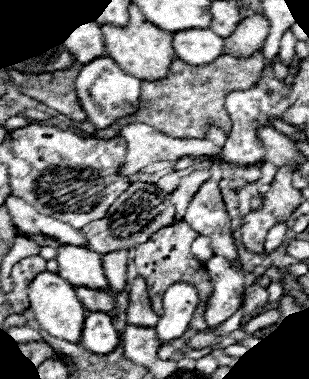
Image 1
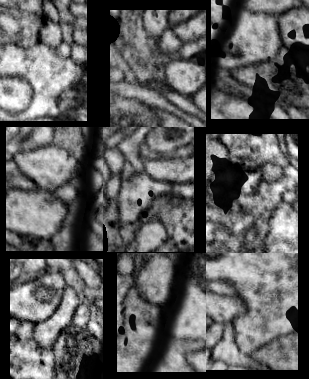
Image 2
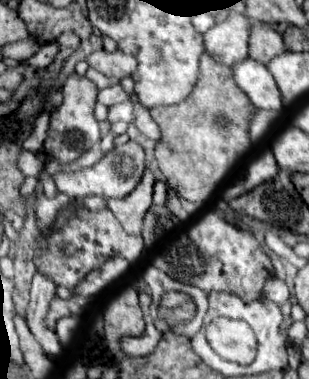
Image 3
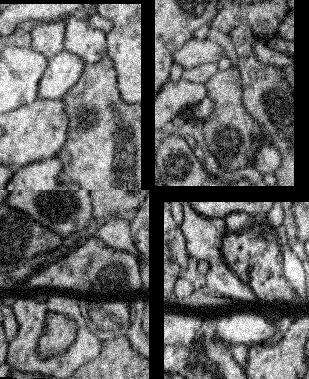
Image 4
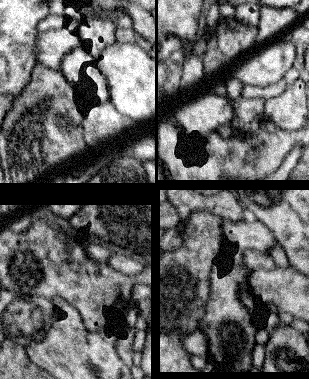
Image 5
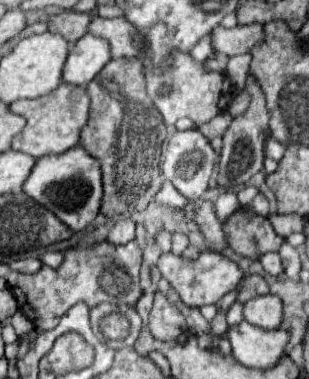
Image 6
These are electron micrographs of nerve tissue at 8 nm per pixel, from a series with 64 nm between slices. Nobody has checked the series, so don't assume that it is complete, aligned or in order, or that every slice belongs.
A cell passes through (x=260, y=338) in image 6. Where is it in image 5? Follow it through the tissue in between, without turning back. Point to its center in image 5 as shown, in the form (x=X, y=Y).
(x=200, y=116)

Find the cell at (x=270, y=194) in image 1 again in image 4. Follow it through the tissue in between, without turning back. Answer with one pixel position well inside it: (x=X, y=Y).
(x=230, y=134)

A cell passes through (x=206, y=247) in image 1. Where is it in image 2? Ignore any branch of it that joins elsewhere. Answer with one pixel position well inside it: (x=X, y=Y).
(x=186, y=191)

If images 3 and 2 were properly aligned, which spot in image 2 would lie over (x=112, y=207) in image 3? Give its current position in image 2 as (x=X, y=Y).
(x=30, y=333)

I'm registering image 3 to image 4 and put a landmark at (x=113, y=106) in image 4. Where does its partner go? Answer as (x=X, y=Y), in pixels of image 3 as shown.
(x=193, y=106)

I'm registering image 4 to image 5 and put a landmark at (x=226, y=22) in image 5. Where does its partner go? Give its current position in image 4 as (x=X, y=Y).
(x=259, y=232)

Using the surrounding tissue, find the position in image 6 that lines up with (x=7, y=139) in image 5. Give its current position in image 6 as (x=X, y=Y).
(x=156, y=128)

